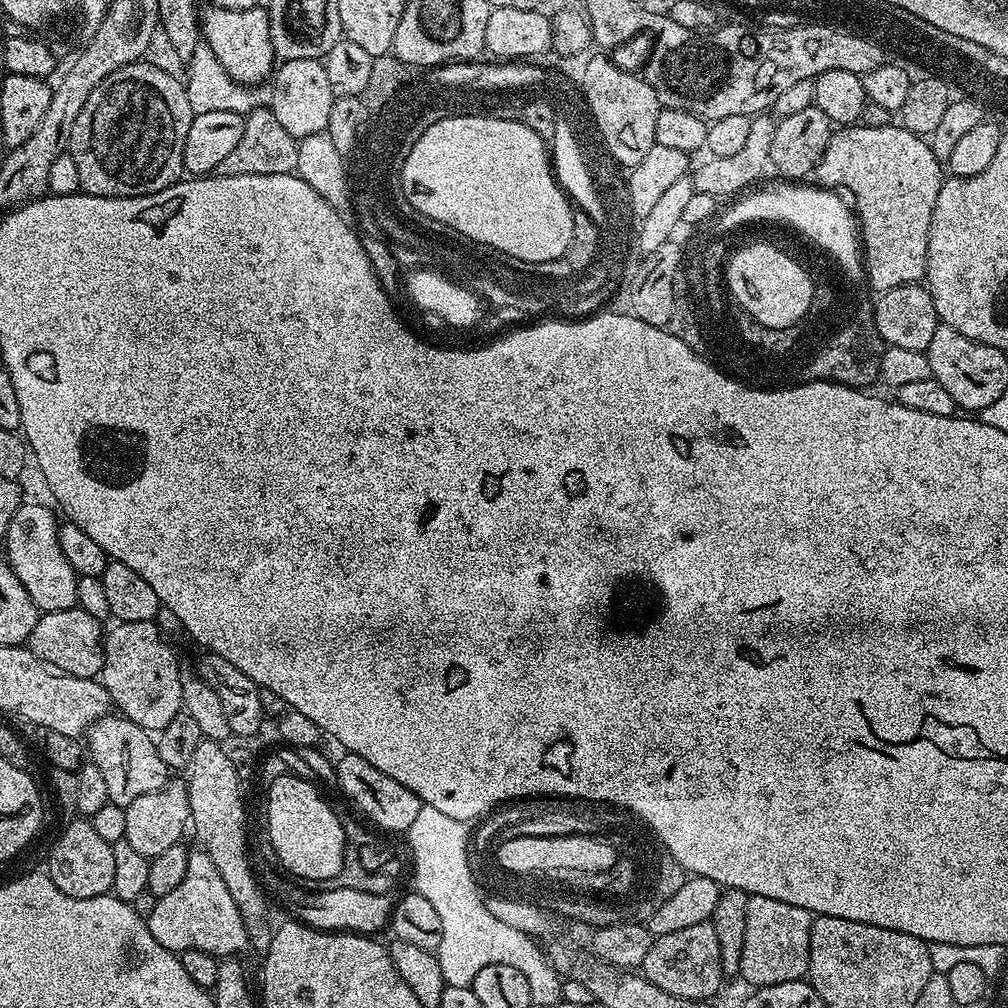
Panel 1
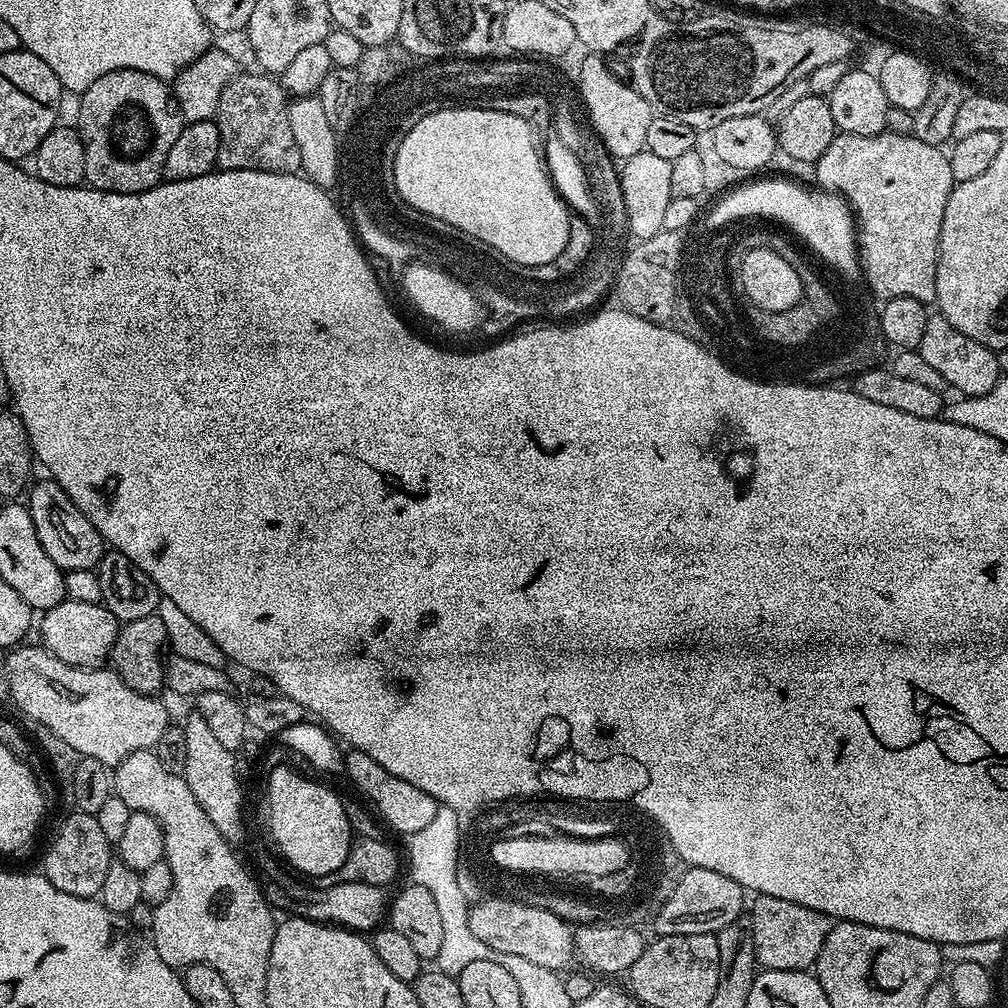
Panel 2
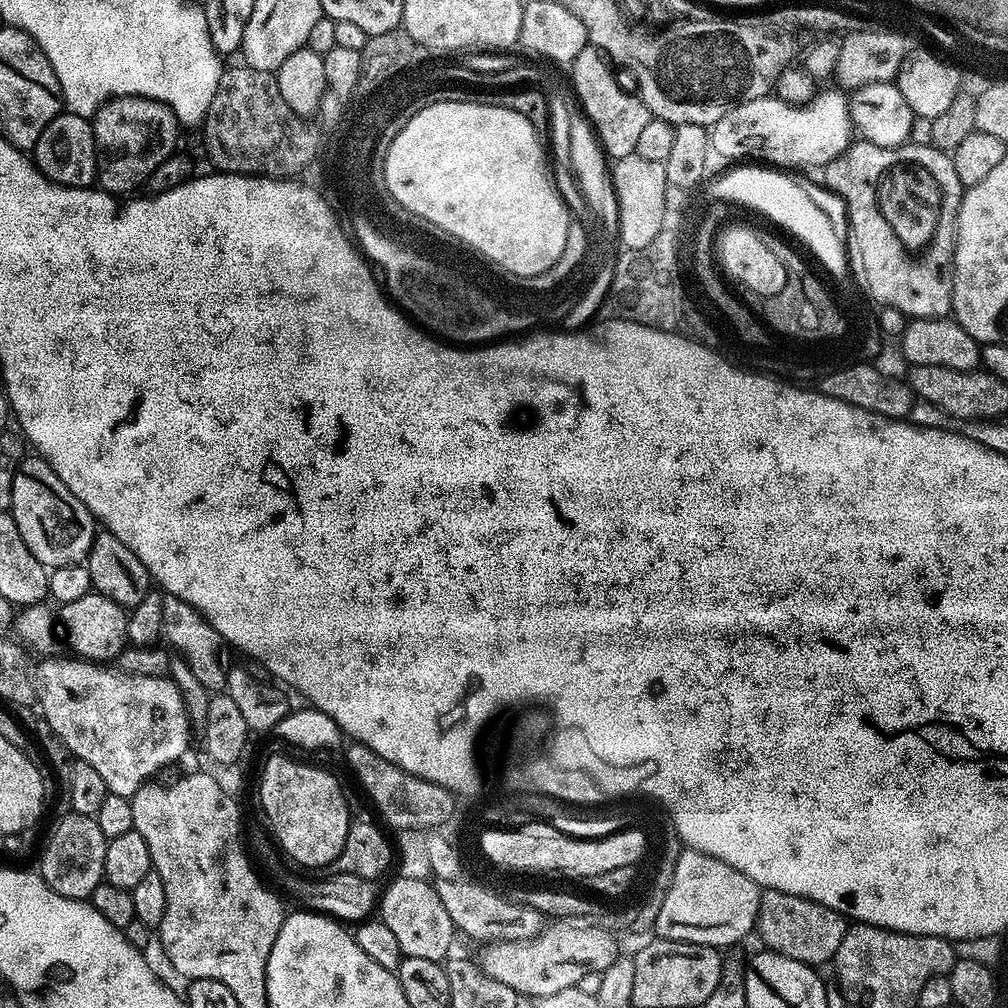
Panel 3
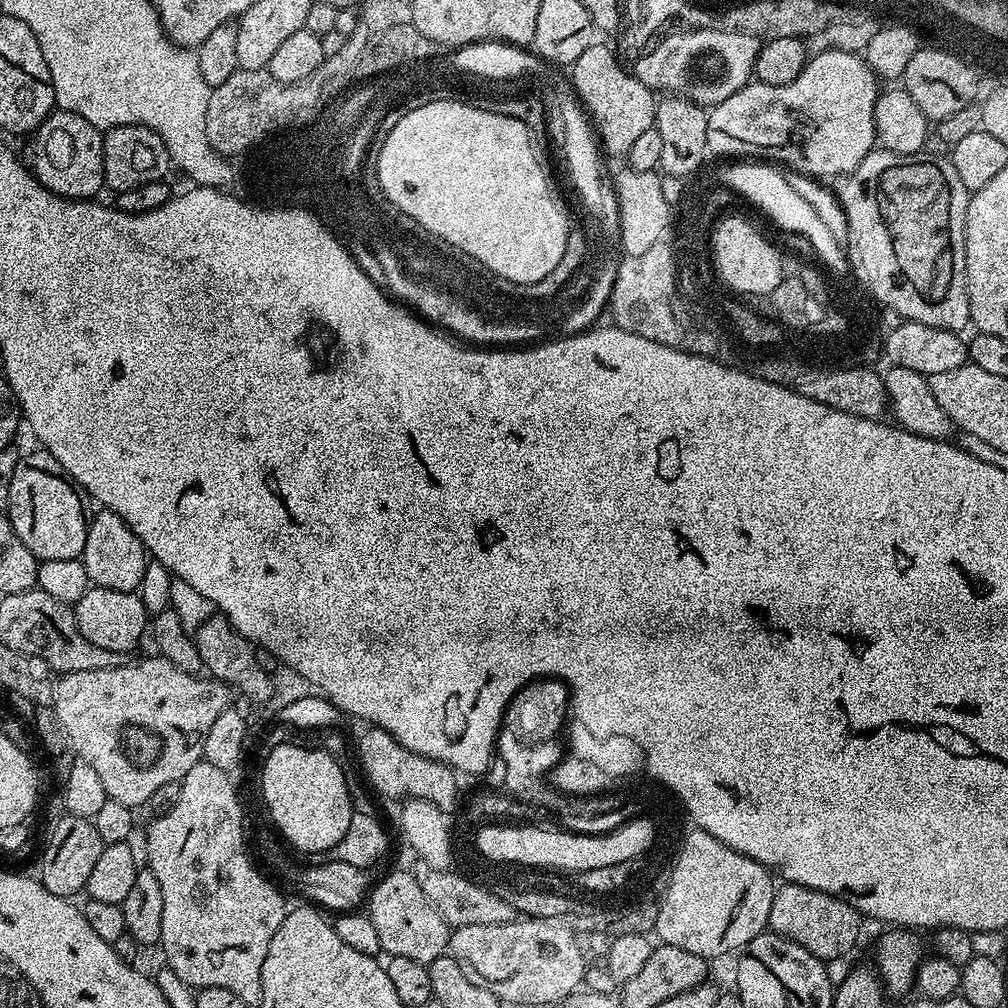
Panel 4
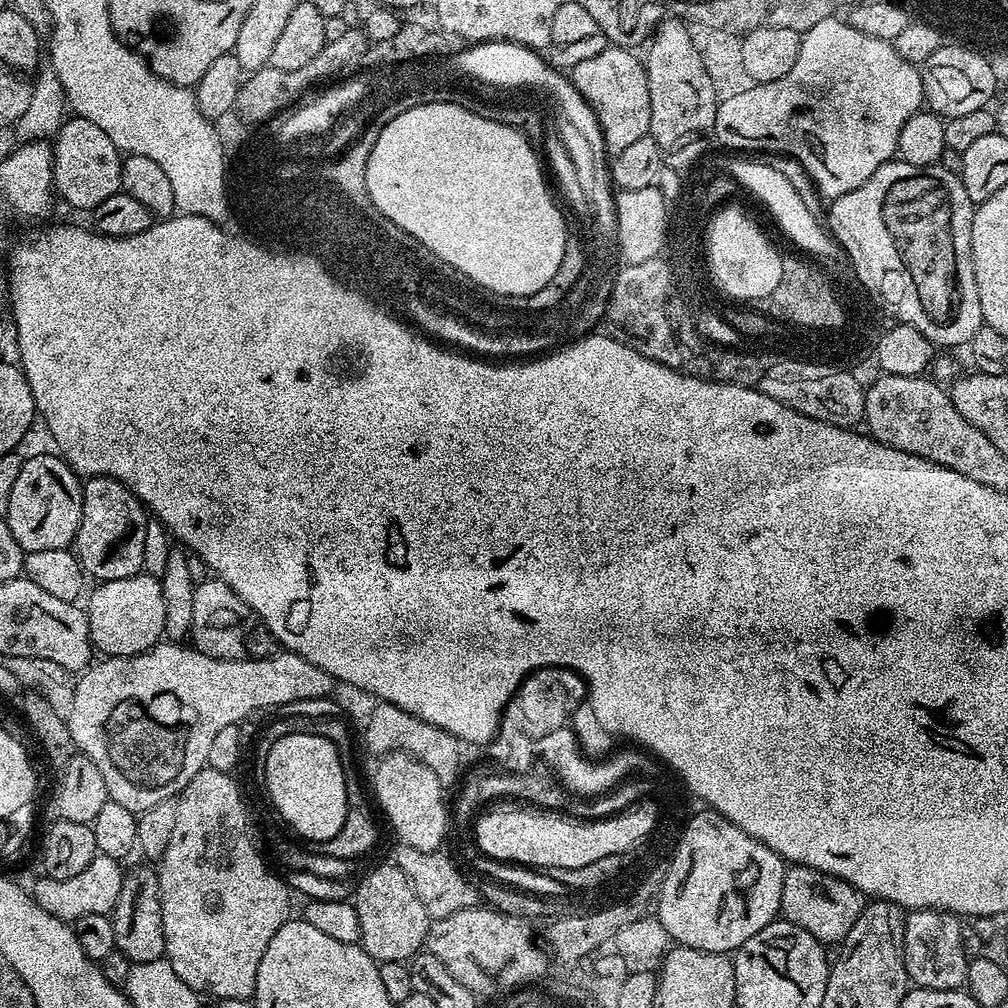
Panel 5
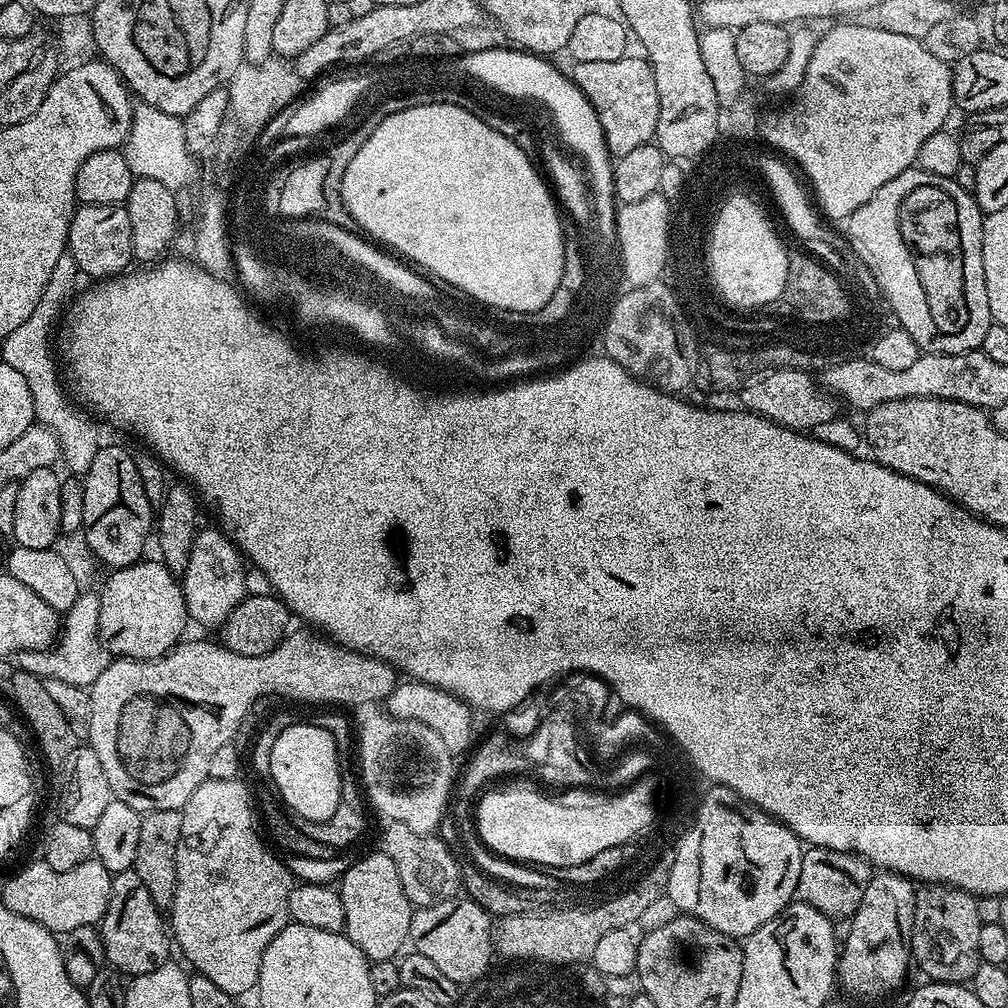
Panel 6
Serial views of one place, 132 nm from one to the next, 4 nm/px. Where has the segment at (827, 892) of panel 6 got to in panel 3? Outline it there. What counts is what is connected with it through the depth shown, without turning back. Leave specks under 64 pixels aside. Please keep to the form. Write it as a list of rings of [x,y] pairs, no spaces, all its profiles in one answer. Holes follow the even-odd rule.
[[[773,888],[761,891],[755,931],[760,932],[760,940],[764,943],[761,945],[769,952],[777,952],[803,964],[827,965],[834,960],[835,952],[842,943],[849,925],[849,921],[840,913],[813,900]]]

